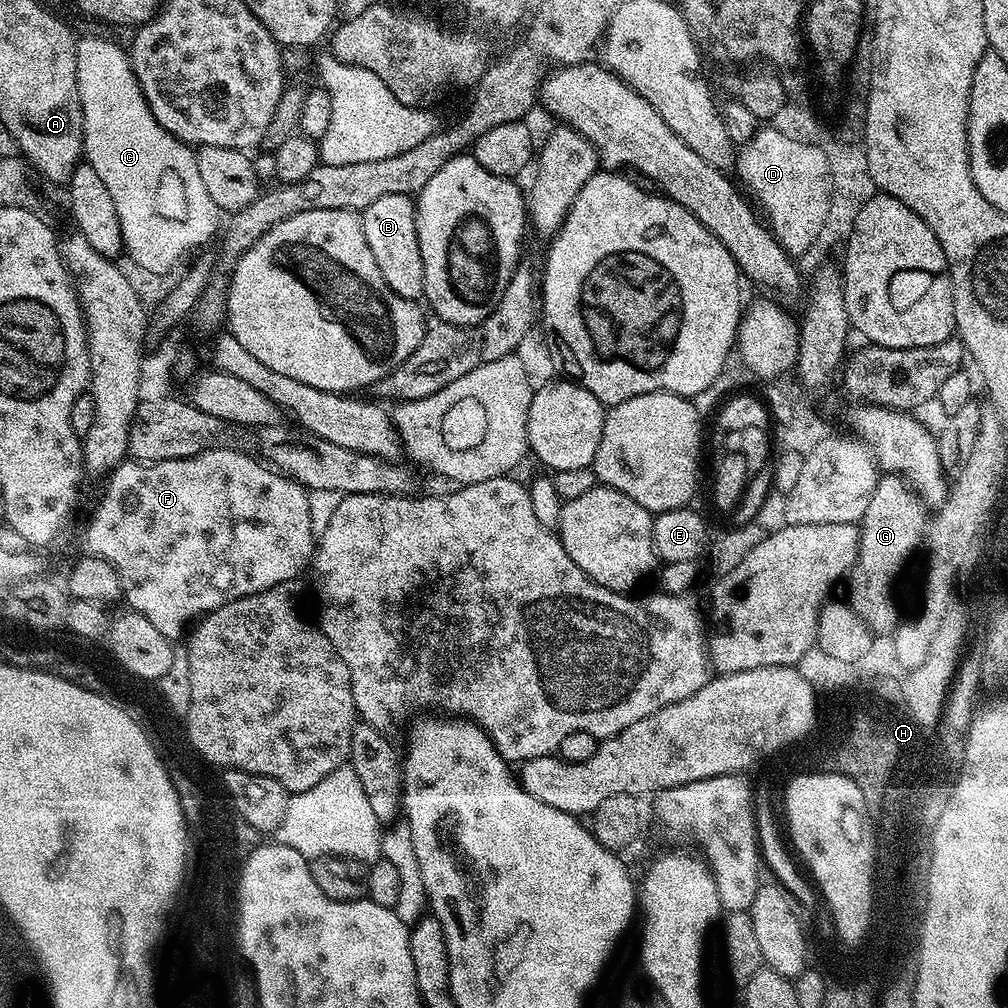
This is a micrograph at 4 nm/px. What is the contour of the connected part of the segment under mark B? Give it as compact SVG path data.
M386 194L386 198L378 198L378 202L370 202L370 206L364 208L360 221L366 246L370 246L370 254L374 254L378 274L382 274L384 284L390 286L392 295L419 301L424 295L424 263L422 250L418 246L413 197Z

